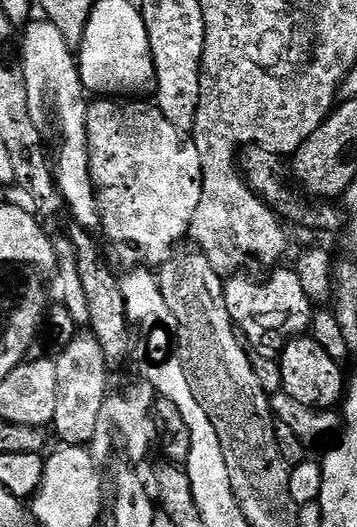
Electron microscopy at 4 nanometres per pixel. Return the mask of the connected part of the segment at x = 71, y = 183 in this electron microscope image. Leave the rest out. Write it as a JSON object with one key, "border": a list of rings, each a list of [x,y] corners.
{"border":[[[47,19],[33,20],[23,26],[24,42],[18,45],[18,60],[20,70],[24,73],[26,87],[28,88],[28,98],[34,107],[40,107],[47,97],[52,97],[52,105],[56,108],[56,129],[60,132],[60,150],[54,153],[54,176],[56,185],[60,188],[60,196],[66,209],[72,212],[75,224],[79,228],[89,231],[95,230],[101,224],[100,203],[96,186],[92,184],[92,172],[90,171],[90,151],[88,150],[88,107],[89,98],[86,96],[84,84],[80,81],[80,67],[77,54],[73,46],[62,39],[62,31],[54,27],[54,23]]]}

